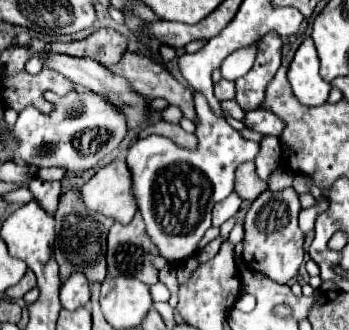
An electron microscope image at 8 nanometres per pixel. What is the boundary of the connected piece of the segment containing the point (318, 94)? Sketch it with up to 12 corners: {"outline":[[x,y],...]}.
{"outline":[[312,38],[294,54],[288,80],[306,106],[328,100],[332,86],[320,76]]}

